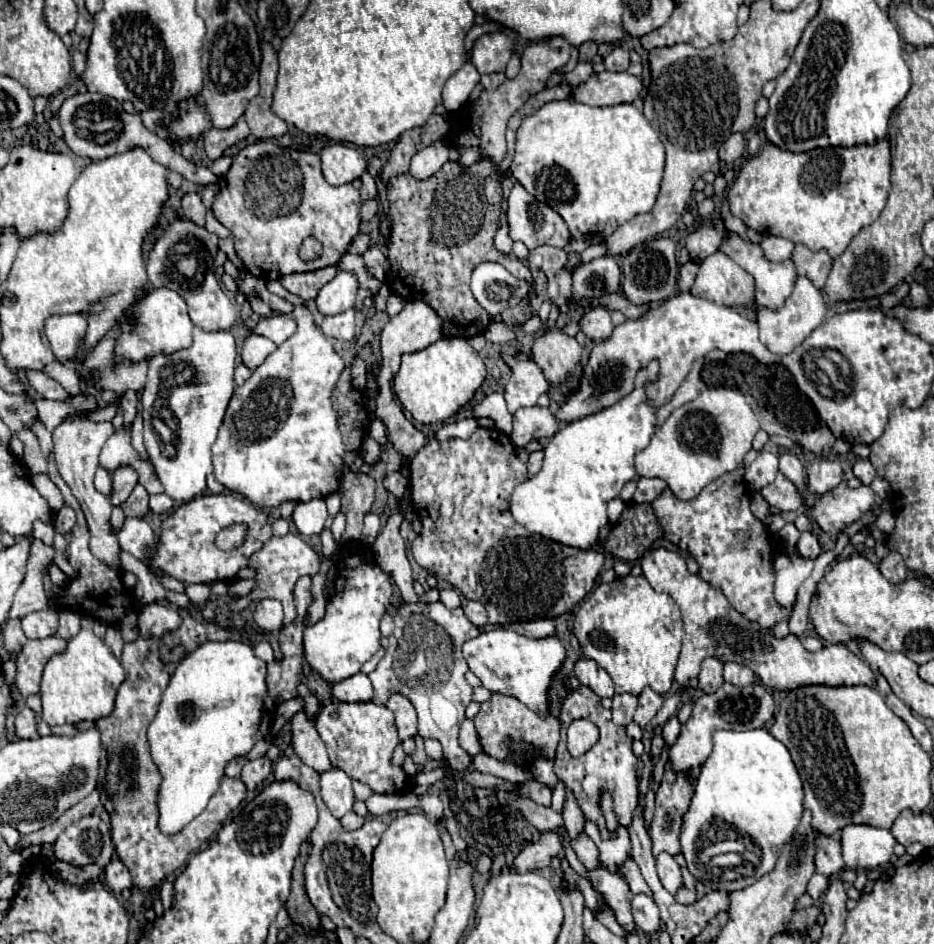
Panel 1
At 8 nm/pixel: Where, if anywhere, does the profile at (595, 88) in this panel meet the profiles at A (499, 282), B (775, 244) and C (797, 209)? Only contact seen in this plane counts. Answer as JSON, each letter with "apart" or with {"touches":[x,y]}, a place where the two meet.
{"A":"apart","B":"apart","C":"apart"}

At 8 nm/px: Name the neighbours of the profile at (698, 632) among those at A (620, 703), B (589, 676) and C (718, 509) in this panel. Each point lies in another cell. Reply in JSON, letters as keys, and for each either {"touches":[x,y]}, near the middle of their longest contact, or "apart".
{"A":"apart","B":"apart","C":{"touches":[730,603]}}

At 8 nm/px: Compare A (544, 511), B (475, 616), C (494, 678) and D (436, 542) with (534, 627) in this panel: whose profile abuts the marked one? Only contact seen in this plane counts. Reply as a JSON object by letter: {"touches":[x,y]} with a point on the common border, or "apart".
{"A":"apart","B":"apart","C":{"touches":[528,635]},"D":{"touches":[531,620]}}

